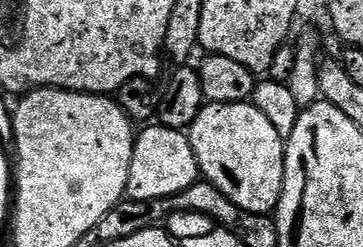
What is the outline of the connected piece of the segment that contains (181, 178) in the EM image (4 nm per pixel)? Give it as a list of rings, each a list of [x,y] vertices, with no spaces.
[[[148,126],[141,132],[144,133],[136,136],[136,145],[130,158],[127,199],[157,200],[197,187],[201,179],[200,167],[192,149],[192,141],[181,129]]]

